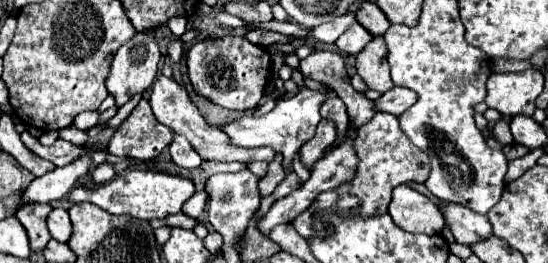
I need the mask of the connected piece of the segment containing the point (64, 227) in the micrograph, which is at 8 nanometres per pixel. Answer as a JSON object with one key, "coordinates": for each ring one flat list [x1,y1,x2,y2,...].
{"coordinates":[[53,209,47,217,47,227,53,239,67,243,67,239,71,237,71,219,69,219,69,211,67,209]]}

